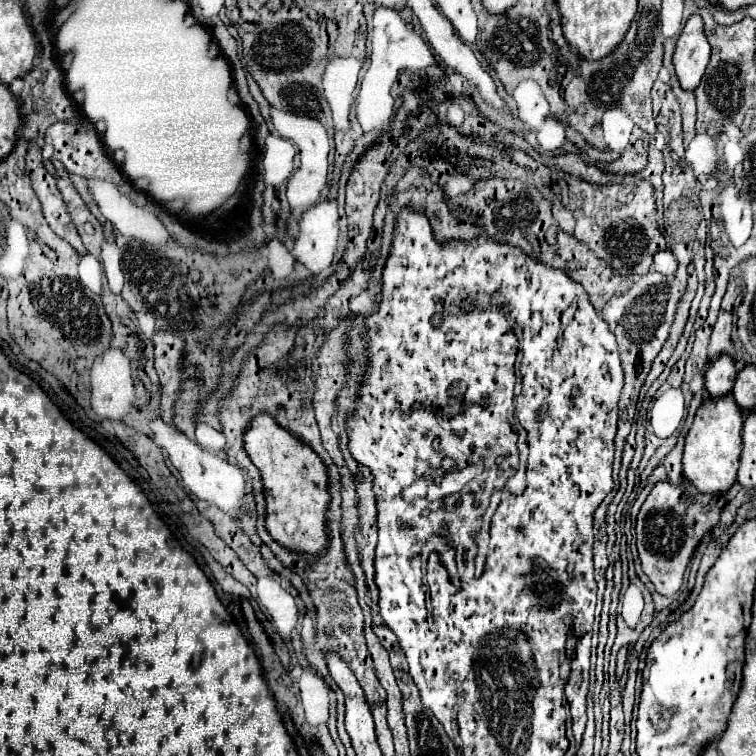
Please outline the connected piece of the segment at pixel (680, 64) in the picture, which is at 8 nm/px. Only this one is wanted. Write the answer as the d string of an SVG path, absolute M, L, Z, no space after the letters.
M693 14L681 32L673 54L675 74L683 90L695 90L699 86L709 58L711 46L703 34L703 20L701 16Z

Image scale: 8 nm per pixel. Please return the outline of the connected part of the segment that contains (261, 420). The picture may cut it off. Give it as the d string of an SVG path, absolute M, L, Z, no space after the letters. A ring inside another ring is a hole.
M259 414L245 434L245 450L261 470L267 500L267 530L287 550L319 558L327 554L327 510L329 476L323 460L293 434L283 430L271 416Z

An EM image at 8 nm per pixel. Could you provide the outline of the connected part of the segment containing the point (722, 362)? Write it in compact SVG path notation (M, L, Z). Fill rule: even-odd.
M719 356L713 360L705 372L705 390L709 398L723 398L733 390L735 384L735 364L729 356Z

